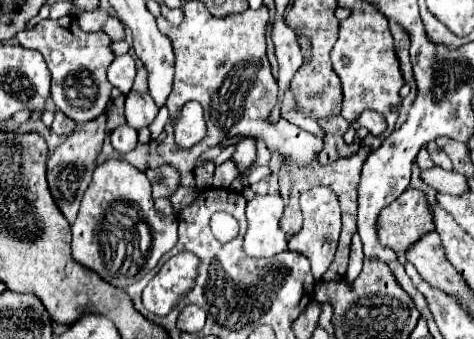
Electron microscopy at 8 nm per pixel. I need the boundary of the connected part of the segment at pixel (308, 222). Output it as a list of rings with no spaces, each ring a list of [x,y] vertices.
[[[312,188],[300,196],[300,210],[304,216],[302,230],[288,240],[288,250],[304,254],[312,264],[312,274],[316,280],[328,270],[328,264],[334,260],[341,232],[341,211],[338,198],[330,188]]]

